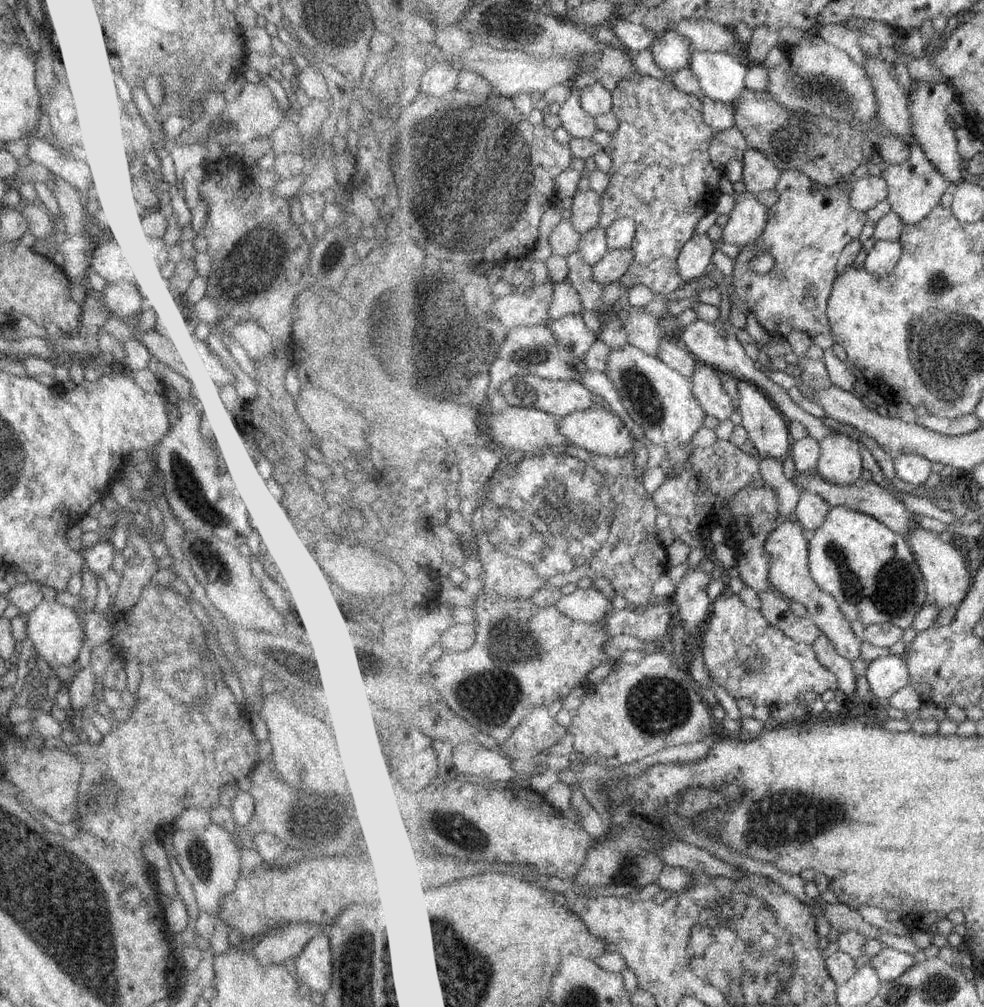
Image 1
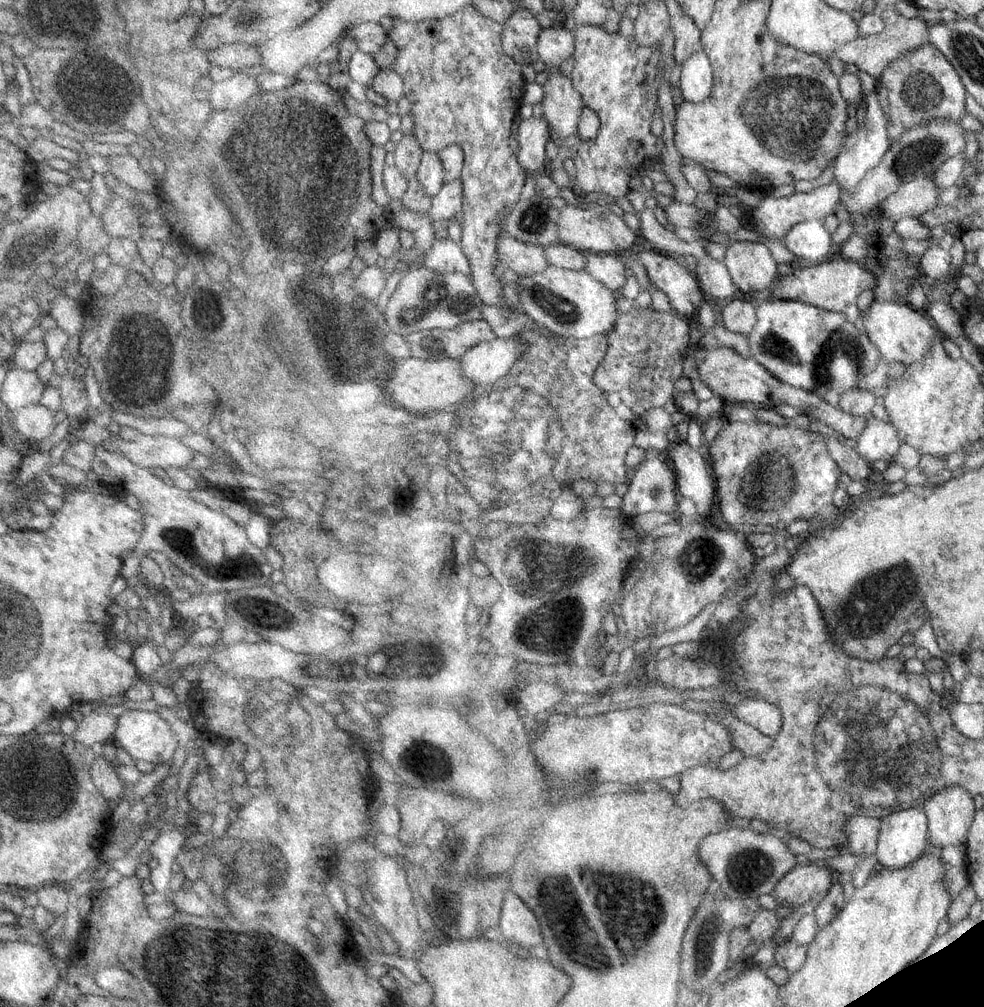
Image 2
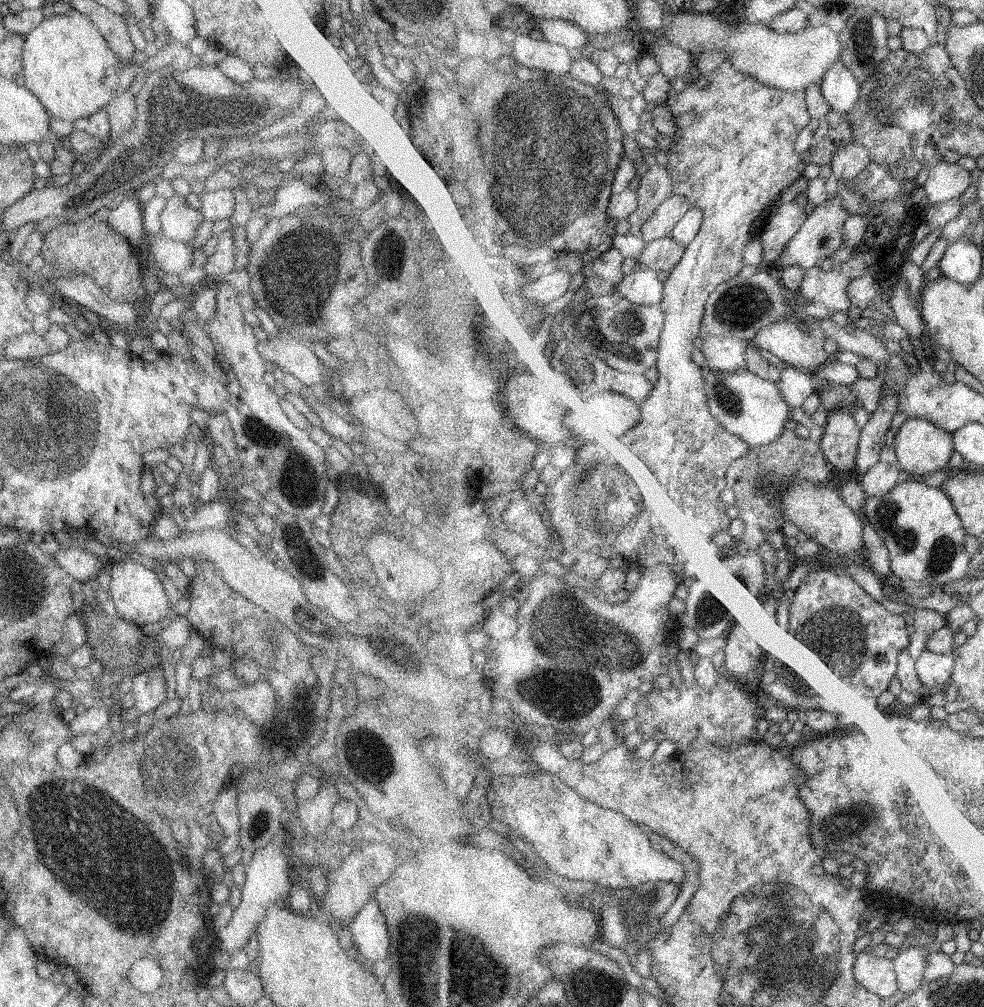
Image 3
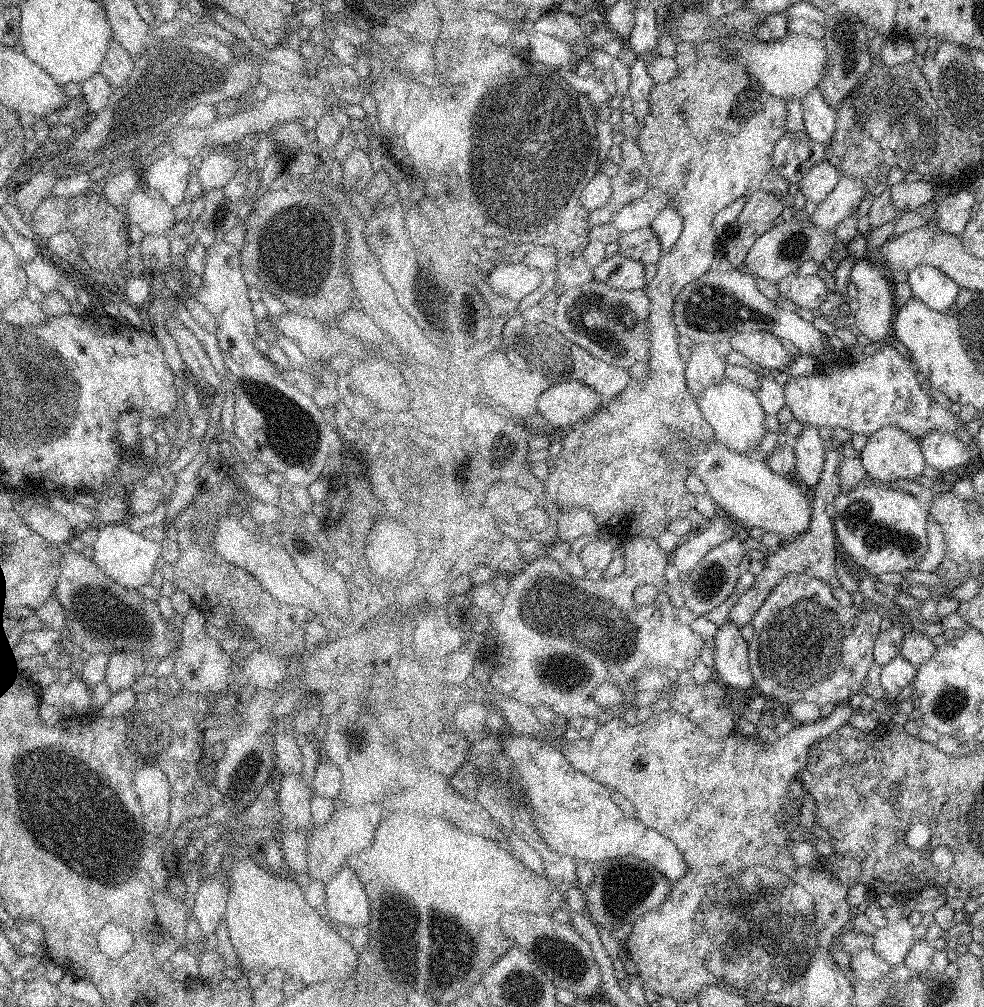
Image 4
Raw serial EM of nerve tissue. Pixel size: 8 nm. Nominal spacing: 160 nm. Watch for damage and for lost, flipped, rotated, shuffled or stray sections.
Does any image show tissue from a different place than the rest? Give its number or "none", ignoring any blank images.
none

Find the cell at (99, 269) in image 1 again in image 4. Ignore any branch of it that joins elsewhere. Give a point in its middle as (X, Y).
(169, 176)

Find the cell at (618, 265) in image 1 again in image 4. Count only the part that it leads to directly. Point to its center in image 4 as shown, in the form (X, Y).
(643, 245)

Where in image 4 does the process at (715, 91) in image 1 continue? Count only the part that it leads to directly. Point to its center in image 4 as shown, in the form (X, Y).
(820, 118)

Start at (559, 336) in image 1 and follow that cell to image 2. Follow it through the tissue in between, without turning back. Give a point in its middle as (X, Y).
(447, 255)

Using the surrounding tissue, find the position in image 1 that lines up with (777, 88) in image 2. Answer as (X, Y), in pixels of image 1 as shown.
(950, 313)

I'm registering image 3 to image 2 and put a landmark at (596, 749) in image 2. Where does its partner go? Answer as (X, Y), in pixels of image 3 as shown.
(525, 820)

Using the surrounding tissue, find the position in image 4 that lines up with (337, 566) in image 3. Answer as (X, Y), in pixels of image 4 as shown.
(329, 535)

